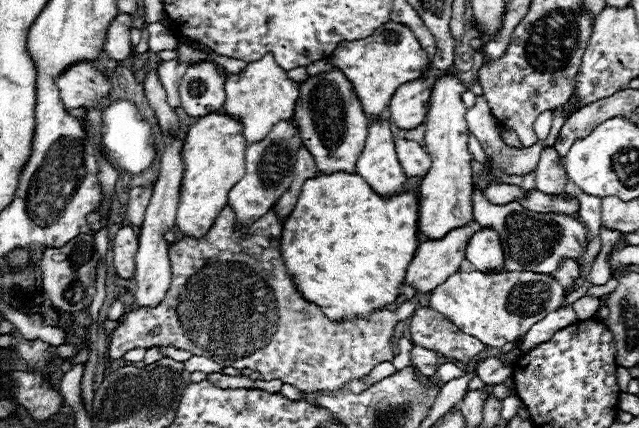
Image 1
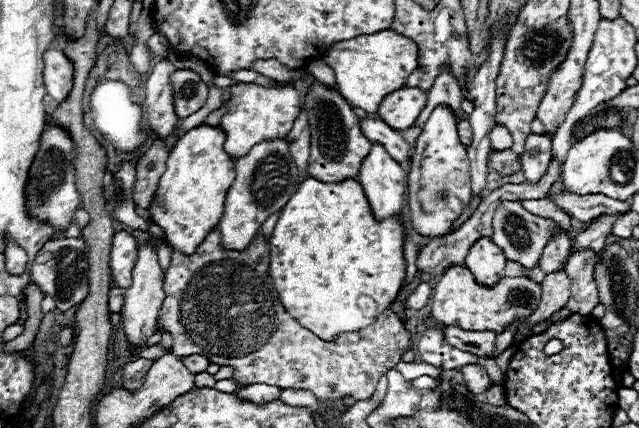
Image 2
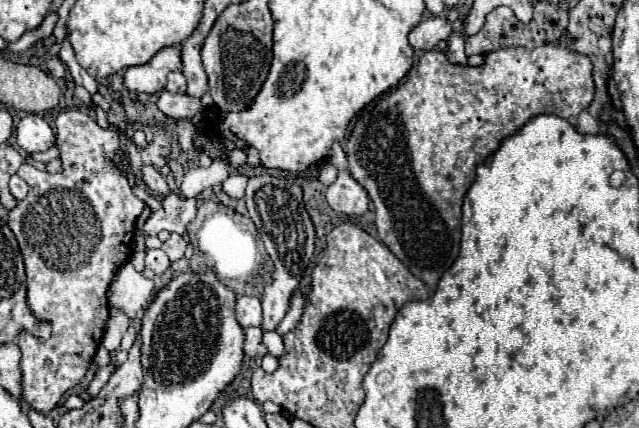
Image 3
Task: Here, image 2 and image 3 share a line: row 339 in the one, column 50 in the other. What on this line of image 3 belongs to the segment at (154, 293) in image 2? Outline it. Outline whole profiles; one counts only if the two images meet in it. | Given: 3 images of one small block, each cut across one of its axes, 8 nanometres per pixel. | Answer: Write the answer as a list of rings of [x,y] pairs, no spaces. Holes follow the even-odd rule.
[[[28,114],[24,116],[18,126],[16,126],[16,138],[18,138],[18,146],[22,150],[26,150],[28,154],[32,152],[46,152],[48,148],[52,148],[56,144],[56,136],[52,132],[52,128],[48,126],[48,122],[38,116],[38,114]]]

